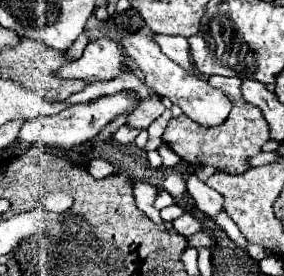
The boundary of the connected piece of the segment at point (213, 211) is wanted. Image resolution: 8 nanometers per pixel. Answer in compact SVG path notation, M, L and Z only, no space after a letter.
M192 175L188 179L188 193L192 195L196 207L206 213L208 217L216 219L216 215L220 215L224 211L222 207L222 195L218 195L218 191L210 189L204 181L200 181L196 175Z

